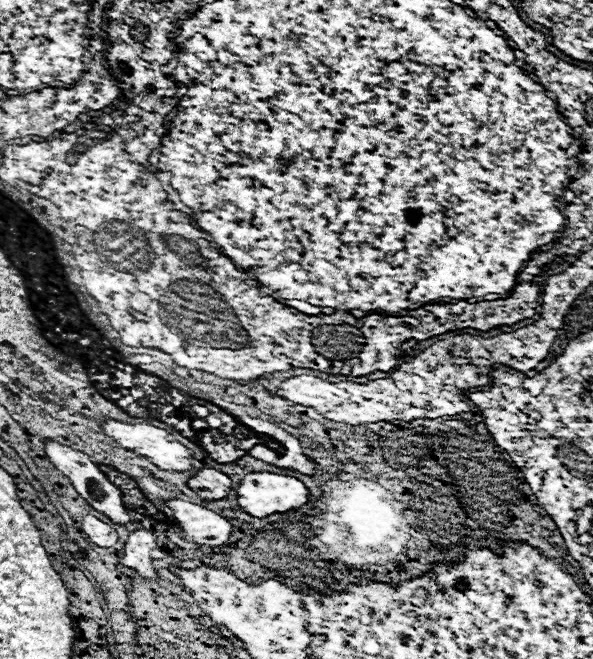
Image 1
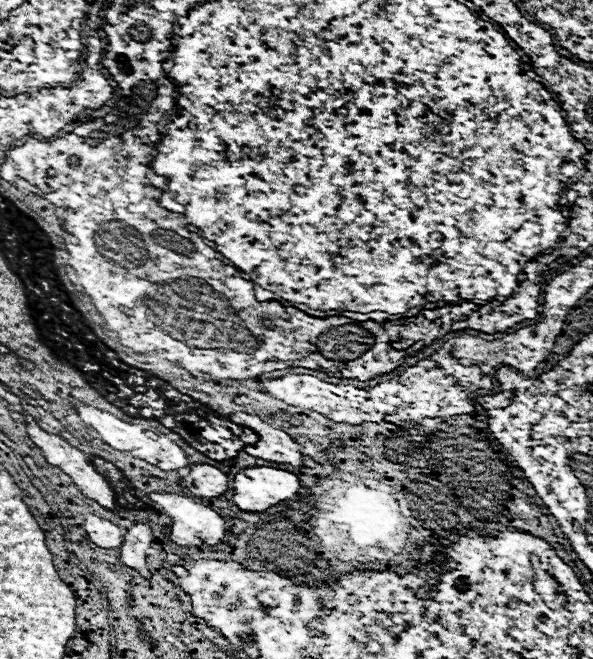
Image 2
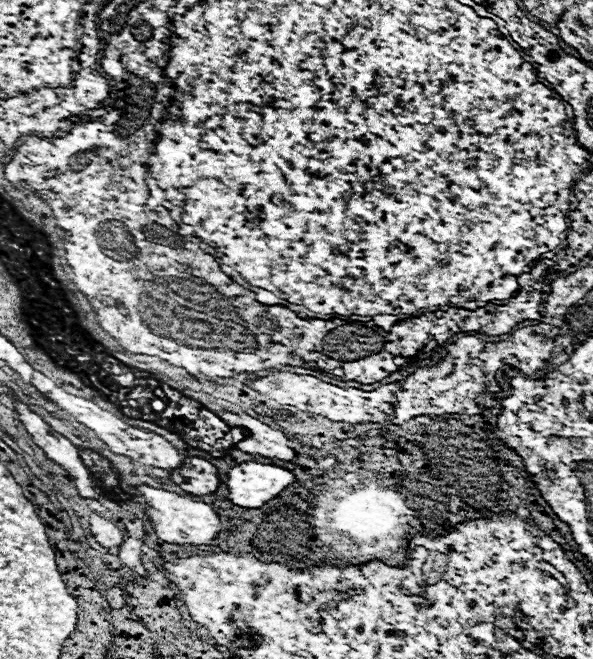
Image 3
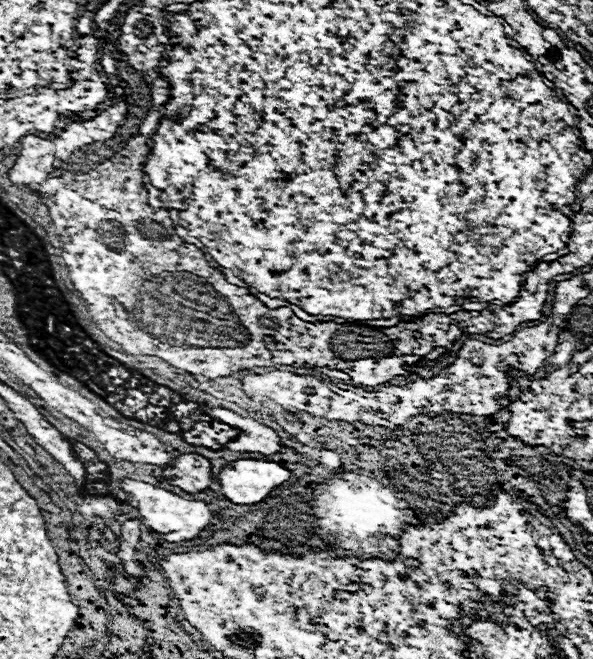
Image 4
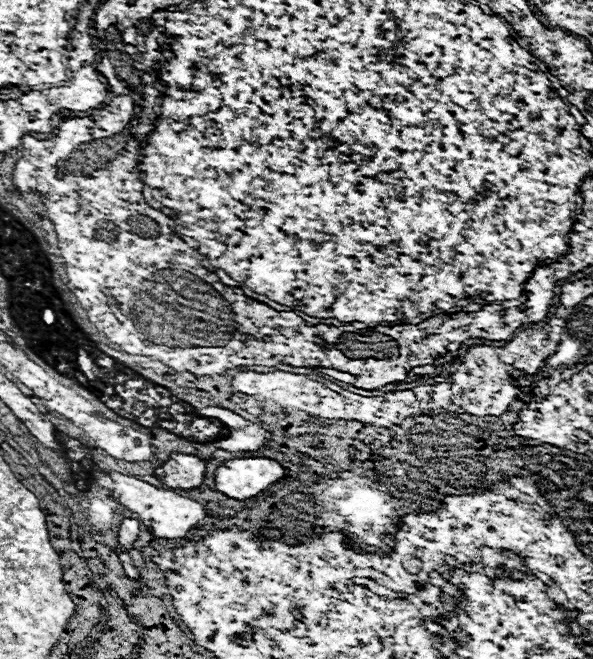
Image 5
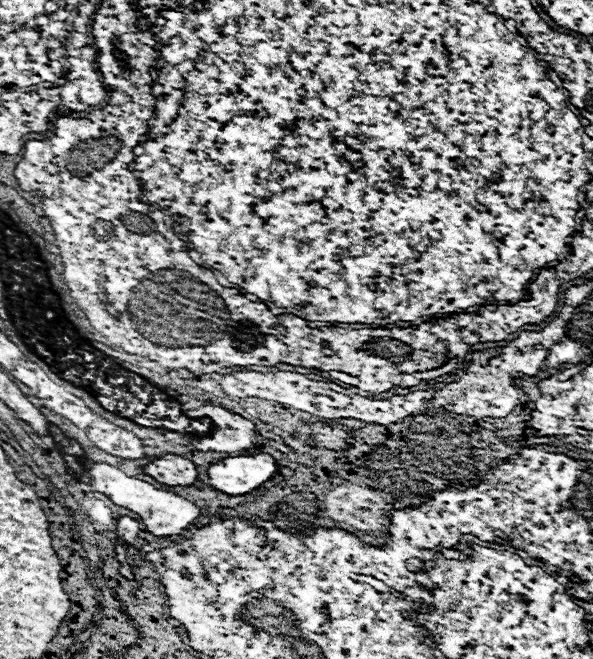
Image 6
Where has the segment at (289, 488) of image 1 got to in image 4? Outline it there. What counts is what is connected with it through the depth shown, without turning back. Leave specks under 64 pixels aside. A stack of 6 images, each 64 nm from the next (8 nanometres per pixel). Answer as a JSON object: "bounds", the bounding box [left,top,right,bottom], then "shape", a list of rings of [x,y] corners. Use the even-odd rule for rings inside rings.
{"bounds":[218,460,290,504],"shape":[[[234,460],[218,474],[222,494],[234,504],[262,502],[288,478],[290,472],[284,466],[266,460]]]}

